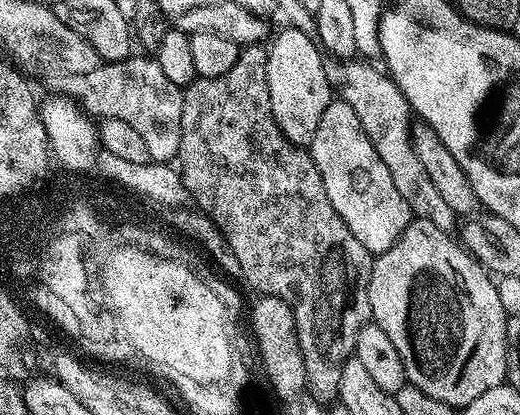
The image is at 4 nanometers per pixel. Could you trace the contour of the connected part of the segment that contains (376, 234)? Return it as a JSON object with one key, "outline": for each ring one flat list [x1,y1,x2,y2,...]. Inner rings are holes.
{"outline":[[331,100,328,108,324,108,324,116,320,116,320,124,316,124,316,136,312,136,308,149,320,172,320,180,324,180,324,192,328,192,332,208,348,224,352,236,374,256,392,248,404,228,408,228,412,215,351,105]]}

